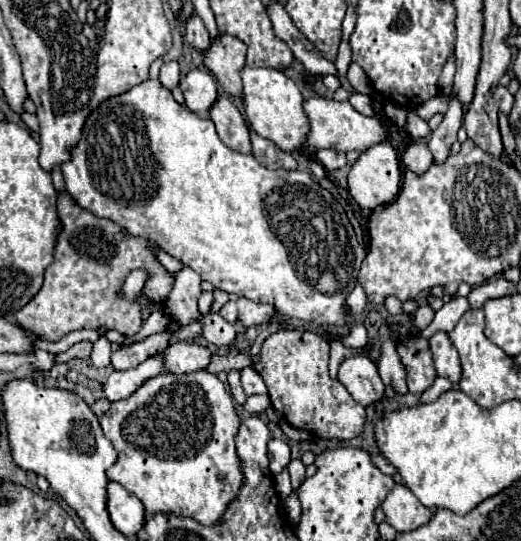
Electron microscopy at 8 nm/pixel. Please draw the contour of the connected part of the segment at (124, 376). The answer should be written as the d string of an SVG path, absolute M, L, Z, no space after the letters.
M149 357L149 359L145 359L143 363L139 363L137 367L129 369L129 371L113 371L109 375L107 383L103 385L103 395L111 403L127 399L147 379L159 375L161 371L163 371L163 359L161 357Z

